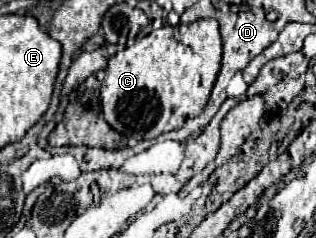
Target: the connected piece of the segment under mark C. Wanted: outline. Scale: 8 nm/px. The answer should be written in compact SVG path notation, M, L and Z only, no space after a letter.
M197 19L197 21L189 23L189 25L181 25L181 23L179 23L179 25L175 25L175 27L165 25L165 27L157 29L157 31L151 31L147 37L139 39L139 41L137 41L135 45L131 45L131 47L125 47L123 51L117 51L117 53L109 59L109 65L107 65L107 69L105 69L105 79L101 81L101 107L103 107L103 117L105 117L105 121L107 121L117 133L121 133L121 135L125 135L125 137L133 137L133 139L155 139L155 137L159 137L159 135L163 135L163 133L169 133L169 131L181 127L181 125L185 123L185 119L197 117L197 115L203 111L203 107L205 107L205 103L207 103L207 99L209 99L209 93L211 93L211 89L213 89L215 77L217 77L217 73L219 73L219 67L221 67L221 35L219 35L219 23L217 23L215 19Z

